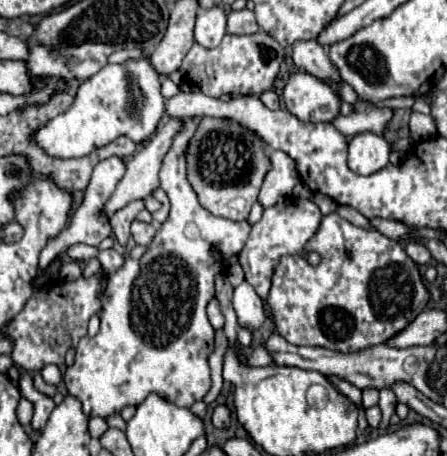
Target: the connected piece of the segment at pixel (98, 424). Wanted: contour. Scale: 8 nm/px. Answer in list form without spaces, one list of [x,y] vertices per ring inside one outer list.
[[[91,418],[91,420],[89,420],[89,432],[91,432],[93,438],[101,438],[107,428],[109,428],[109,426],[107,426],[107,422],[105,422],[103,418]]]

